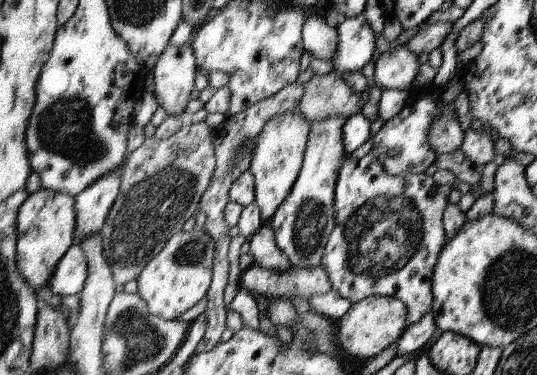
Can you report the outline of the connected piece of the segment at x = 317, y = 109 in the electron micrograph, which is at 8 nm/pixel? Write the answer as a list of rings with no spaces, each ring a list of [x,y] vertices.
[[[330,72],[322,76],[314,75],[313,78],[306,83],[304,88],[304,96],[300,100],[298,113],[310,122],[320,122],[320,120],[328,120],[328,118],[336,118],[342,116],[344,120],[349,120],[350,116],[358,114],[362,111],[361,105],[362,92],[354,92],[345,82],[343,76],[338,72]]]

